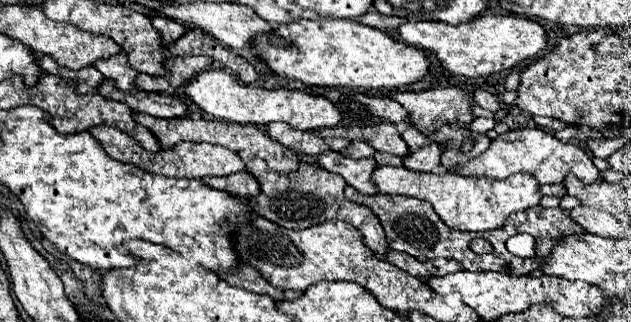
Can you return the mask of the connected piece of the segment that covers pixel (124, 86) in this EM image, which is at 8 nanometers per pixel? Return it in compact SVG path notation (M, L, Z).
M119 52L117 56L109 58L109 60L97 60L95 68L107 76L113 78L119 90L131 90L135 88L135 78L137 78L137 70L133 70L129 66L129 60L125 56L125 52Z

